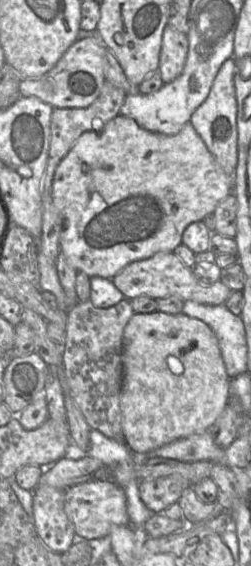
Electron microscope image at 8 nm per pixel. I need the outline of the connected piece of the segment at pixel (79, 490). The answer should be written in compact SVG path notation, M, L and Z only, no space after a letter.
M87 481L66 489L64 512L79 540L99 540L108 536L114 527L129 524L125 493L113 481Z

